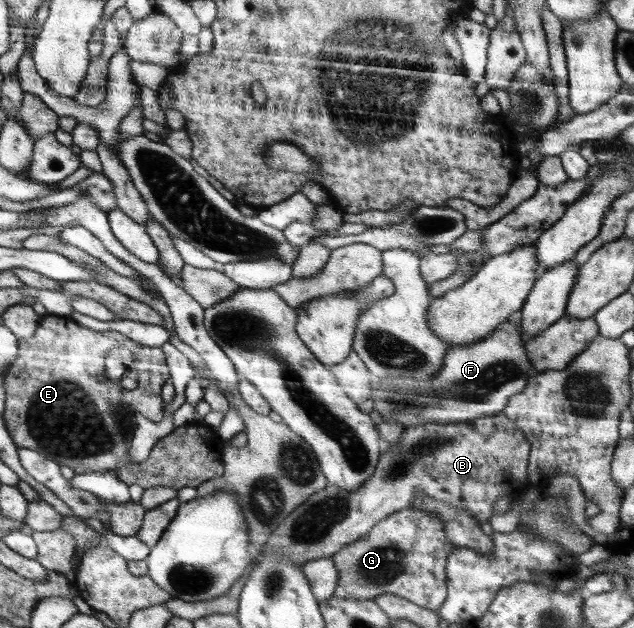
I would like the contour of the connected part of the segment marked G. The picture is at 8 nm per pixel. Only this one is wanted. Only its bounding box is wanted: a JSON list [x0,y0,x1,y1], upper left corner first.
[333,506,456,611]

